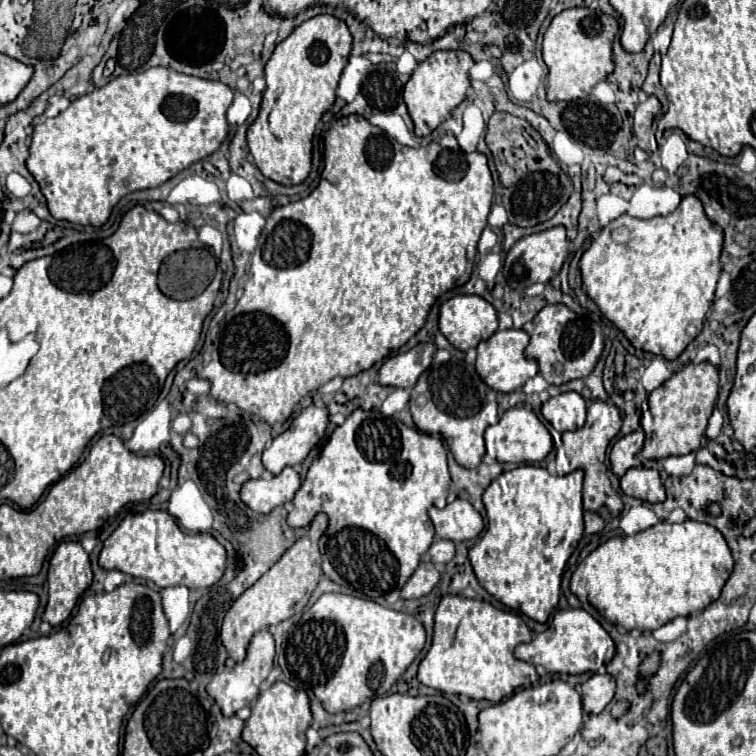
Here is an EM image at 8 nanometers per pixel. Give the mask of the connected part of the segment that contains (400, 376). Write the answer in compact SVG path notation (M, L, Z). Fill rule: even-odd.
M417 344L409 352L397 353L387 358L379 370L379 382L383 386L413 388L421 372L431 364L433 352L435 352L435 344L433 346Z

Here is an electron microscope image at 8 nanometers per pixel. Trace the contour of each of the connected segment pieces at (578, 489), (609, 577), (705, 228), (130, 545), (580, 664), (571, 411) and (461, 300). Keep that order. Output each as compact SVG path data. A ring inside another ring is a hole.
M519 466L503 472L483 492L483 504L487 510L487 532L469 550L469 560L479 584L509 610L521 612L537 622L547 622L551 610L559 602L559 588L565 562L583 536L583 470L575 470L567 476L553 476L547 468Z
M663 520L635 536L615 536L595 548L573 572L571 592L581 602L587 598L605 620L621 624L625 630L657 630L677 616L691 616L697 610L705 610L715 598L719 598L731 570L733 556L717 528L695 520L685 520L681 524L669 524Z
M685 196L679 208L669 216L639 220L623 214L609 226L605 226L599 232L599 238L593 240L589 250L581 256L579 268L582 289L599 306L603 316L609 318L637 350L675 360L687 348L687 344L693 342L693 338L701 332L703 320L713 304L715 284L721 272L721 246L723 230L705 216L703 206L695 196ZM621 226L629 230L627 242L615 242L611 238L611 232Z
M145 510L139 514L127 514L121 520L117 530L103 542L99 566L149 580L159 588L209 588L219 582L225 572L225 548L211 534L183 532L175 518L165 510Z
M569 608L555 612L549 628L537 634L529 644L519 644L515 648L515 658L525 660L533 666L543 666L547 672L559 674L589 674L607 666L615 656L615 642L605 632L605 628L583 608Z
M565 392L549 398L541 414L557 432L577 430L585 424L585 400L577 392Z
M459 294L459 296L453 296L453 298L449 298L447 302L441 304L439 330L457 350L467 352L469 348L477 348L477 344L481 340L489 340L491 338L491 334L497 330L497 312L481 296Z

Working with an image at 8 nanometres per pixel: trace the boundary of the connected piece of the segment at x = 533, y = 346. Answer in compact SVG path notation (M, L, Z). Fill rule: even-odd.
M549 304L533 318L531 342L525 356L539 364L539 374L549 384L563 384L591 374L603 352L603 330L597 322L575 314L565 304Z

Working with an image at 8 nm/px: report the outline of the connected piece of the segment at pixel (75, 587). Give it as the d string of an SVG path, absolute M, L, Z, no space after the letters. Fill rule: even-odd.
M61 542L49 560L49 574L47 574L47 586L49 586L49 600L43 612L43 620L51 626L59 626L63 620L69 618L73 612L79 596L89 588L93 580L93 572L89 566L89 554L83 550L79 542ZM75 600L75 602L73 602Z

